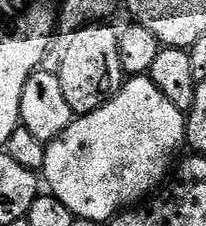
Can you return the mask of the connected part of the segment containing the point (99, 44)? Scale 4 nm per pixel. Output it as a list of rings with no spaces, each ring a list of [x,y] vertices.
[[[91,23],[67,36],[64,49],[59,52],[60,84],[62,93],[70,105],[73,116],[89,115],[102,105],[106,105],[124,88],[126,76],[122,61],[118,61],[118,31],[114,26]]]

